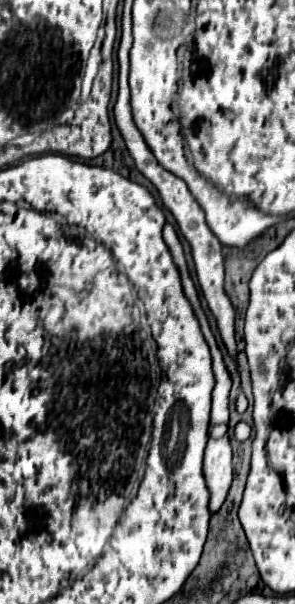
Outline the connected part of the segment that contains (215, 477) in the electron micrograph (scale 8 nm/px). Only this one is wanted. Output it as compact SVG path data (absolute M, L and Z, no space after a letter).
M226 434L222 438L208 438L204 476L210 490L210 512L216 512L226 500L232 482L232 448Z

